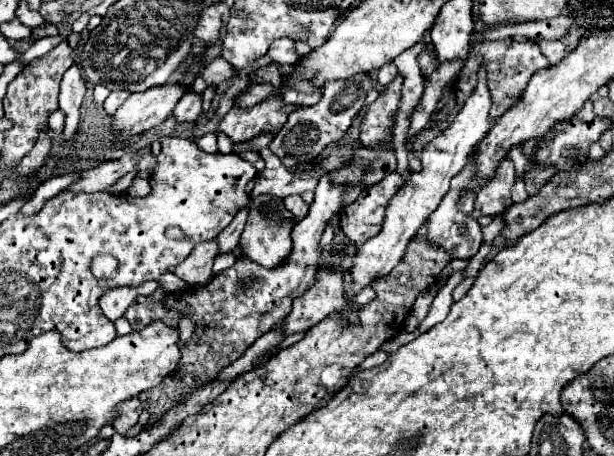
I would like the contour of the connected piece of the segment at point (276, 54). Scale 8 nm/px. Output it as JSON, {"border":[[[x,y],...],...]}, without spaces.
{"border":[[[291,39],[273,41],[269,47],[269,55],[271,55],[273,63],[277,63],[277,65],[295,65],[299,59],[299,55],[295,51],[295,41],[291,41]]]}

